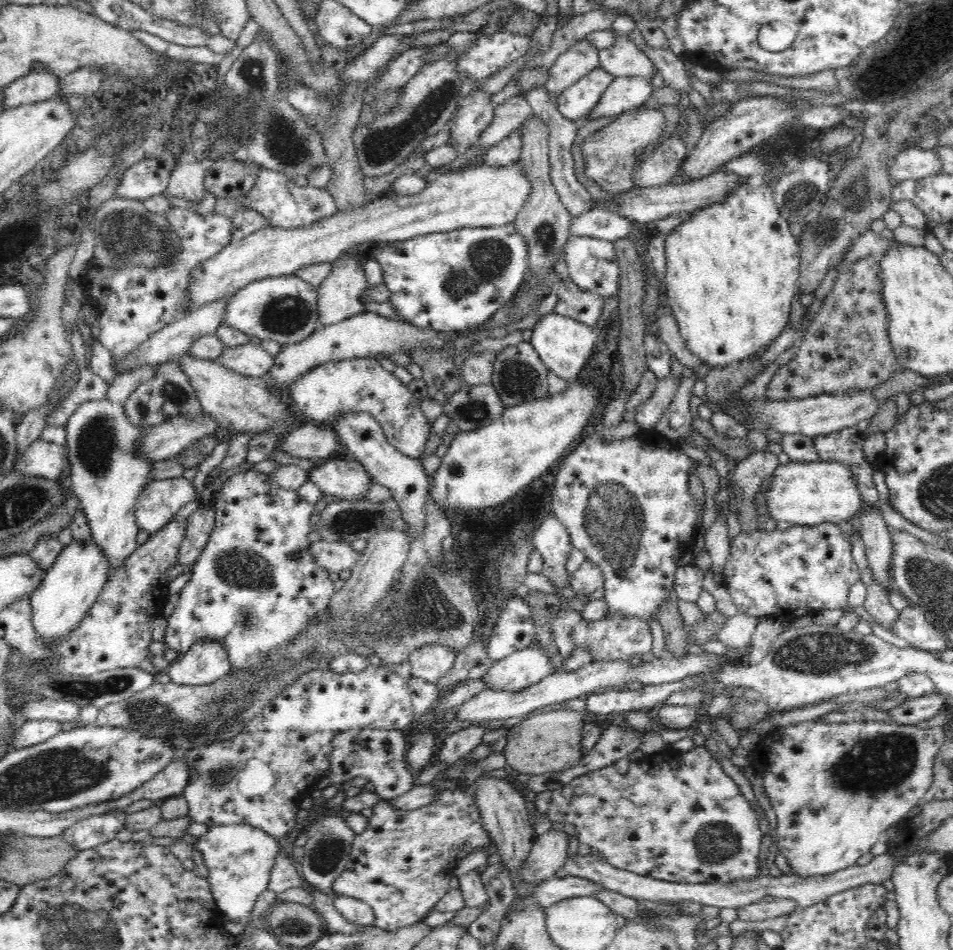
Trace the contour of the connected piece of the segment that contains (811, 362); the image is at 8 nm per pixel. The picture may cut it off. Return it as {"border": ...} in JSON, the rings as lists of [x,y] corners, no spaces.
{"border":[[[870,255],[850,263],[845,273],[838,274],[832,290],[824,298],[822,308],[810,322],[805,336],[798,343],[799,352],[793,360],[786,362],[772,376],[772,381],[766,388],[765,396],[768,399],[799,400],[824,394],[840,395],[846,392],[872,391],[886,382],[896,370],[904,369],[898,365],[889,339],[889,316],[878,275],[881,271],[880,255]]]}

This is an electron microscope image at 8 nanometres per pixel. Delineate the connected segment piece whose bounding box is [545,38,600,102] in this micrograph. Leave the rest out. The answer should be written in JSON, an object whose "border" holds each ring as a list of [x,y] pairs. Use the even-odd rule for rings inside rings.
{"border":[[[582,38],[556,58],[545,84],[547,93],[554,102],[572,83],[592,72],[592,69],[600,67],[598,51],[589,40]]]}

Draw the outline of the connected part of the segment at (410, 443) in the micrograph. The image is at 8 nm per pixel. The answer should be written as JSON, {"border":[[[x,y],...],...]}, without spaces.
{"border":[[[350,358],[342,361],[331,361],[307,371],[305,376],[297,379],[289,387],[291,397],[296,402],[296,410],[319,424],[332,424],[339,415],[368,413],[378,421],[388,442],[398,451],[409,457],[418,459],[424,454],[428,438],[432,432],[432,424],[421,410],[421,400],[417,400],[407,386],[402,384],[393,372],[385,370],[381,361],[372,358]]]}

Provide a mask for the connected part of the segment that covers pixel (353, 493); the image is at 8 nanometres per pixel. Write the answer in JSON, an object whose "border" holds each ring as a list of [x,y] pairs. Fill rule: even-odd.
{"border":[[[329,457],[309,471],[309,482],[324,495],[336,495],[344,501],[364,501],[373,484],[368,471],[351,457]]]}

